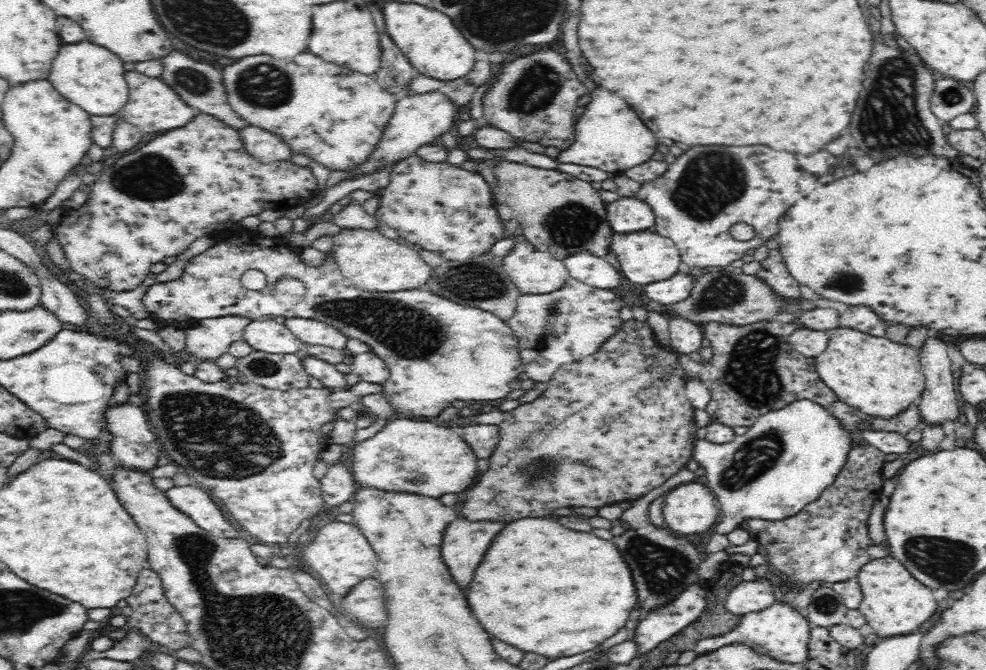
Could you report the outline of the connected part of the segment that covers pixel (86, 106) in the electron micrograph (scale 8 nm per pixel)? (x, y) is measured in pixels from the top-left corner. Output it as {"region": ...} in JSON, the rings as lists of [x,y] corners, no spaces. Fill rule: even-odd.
{"region":[[[57,17],[58,34],[66,46],[60,47],[60,54],[51,63],[49,77],[52,88],[69,104],[76,105],[90,117],[112,118],[122,110],[128,100],[128,86],[124,82],[123,62],[108,54],[100,46],[84,40],[84,30],[68,18]],[[82,42],[82,44],[76,44]]]}

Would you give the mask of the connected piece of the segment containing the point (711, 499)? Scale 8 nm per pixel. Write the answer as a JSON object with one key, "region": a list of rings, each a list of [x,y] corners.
{"region":[[[684,483],[662,497],[666,527],[674,533],[702,535],[712,532],[719,507],[715,496],[704,484]]]}

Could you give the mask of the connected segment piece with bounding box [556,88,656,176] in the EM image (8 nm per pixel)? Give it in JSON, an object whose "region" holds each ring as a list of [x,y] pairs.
{"region":[[[598,88],[594,90],[594,98],[588,104],[588,110],[576,122],[576,142],[561,150],[556,160],[561,163],[593,166],[615,176],[644,160],[650,160],[654,146],[654,134],[638,120],[638,116],[626,106],[626,102],[612,92]]]}

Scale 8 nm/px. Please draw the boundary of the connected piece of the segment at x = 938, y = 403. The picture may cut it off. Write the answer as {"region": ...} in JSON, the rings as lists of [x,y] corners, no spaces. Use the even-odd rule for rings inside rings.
{"region":[[[931,337],[919,350],[922,372],[925,376],[926,388],[924,394],[915,403],[919,427],[941,427],[946,422],[958,422],[960,416],[960,406],[958,406],[958,396],[954,388],[954,376],[952,375],[952,362],[948,357],[947,344],[943,340]]]}

